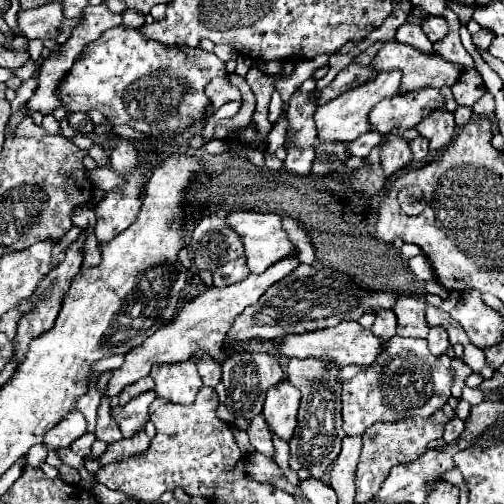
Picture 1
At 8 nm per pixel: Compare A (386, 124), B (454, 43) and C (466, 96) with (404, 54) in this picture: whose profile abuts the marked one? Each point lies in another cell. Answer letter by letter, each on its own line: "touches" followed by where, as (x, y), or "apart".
A: touches (421, 89)
B: touches (449, 59)
C: touches (459, 77)

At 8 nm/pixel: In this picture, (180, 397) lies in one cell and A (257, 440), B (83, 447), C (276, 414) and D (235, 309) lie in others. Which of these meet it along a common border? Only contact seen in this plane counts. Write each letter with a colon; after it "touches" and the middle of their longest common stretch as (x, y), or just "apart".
A: apart
B: apart
C: apart
D: touches (167, 363)

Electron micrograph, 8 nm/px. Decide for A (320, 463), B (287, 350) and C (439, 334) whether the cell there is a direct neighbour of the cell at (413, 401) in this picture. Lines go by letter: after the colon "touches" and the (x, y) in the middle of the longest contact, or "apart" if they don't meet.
A: touches (341, 411)
B: touches (377, 355)
C: touches (432, 352)

